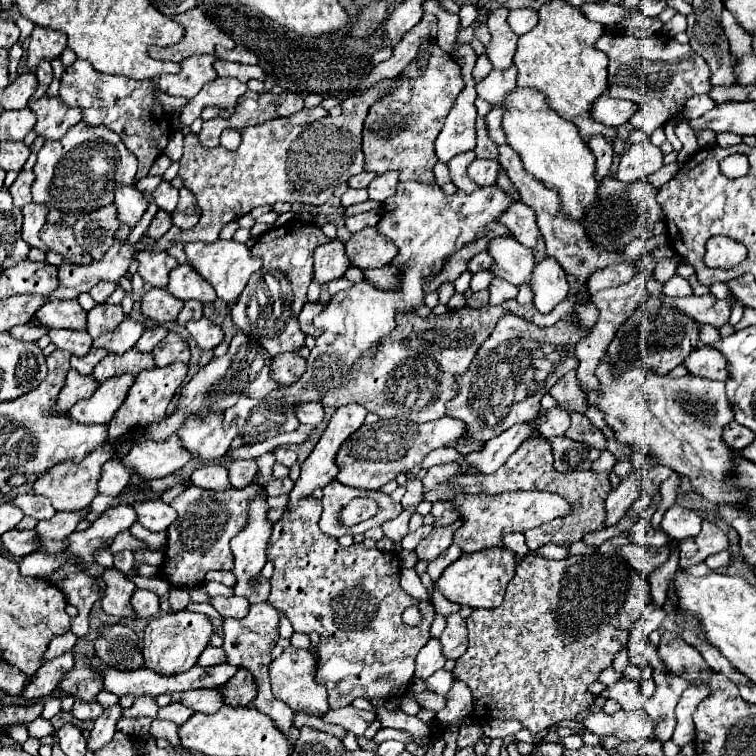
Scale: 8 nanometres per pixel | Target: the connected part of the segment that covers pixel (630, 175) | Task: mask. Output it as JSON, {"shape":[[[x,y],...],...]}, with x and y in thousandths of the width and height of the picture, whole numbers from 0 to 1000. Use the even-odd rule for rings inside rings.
{"shape":[[[858,185],[837,190],[821,209],[819,222],[813,228],[813,235],[827,241],[827,243],[837,243],[848,235],[861,233],[864,228],[869,228],[877,217],[877,204],[869,193],[864,193]]]}

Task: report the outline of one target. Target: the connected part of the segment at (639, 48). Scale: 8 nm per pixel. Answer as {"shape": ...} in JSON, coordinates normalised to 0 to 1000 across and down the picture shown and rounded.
{"shape":[[[803,42],[790,53],[787,61],[792,61],[806,78],[803,124],[843,138],[835,161],[856,180],[861,180],[866,169],[877,167],[882,159],[903,148],[906,135],[914,127],[933,124],[935,119],[940,119],[940,95],[933,79],[925,77],[925,71],[919,71],[911,58],[901,61],[882,45],[840,50],[829,45]]]}

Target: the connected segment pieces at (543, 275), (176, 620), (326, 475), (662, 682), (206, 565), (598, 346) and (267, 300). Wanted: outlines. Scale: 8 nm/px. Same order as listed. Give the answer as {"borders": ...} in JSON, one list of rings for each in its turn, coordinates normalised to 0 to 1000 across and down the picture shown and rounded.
{"borders":[[[[721,341],[705,357],[702,384],[708,389],[705,402],[716,415],[726,415],[739,399],[745,399],[753,389],[753,376],[747,368],[747,357],[734,347],[734,341]]],[[[250,804],[202,817],[194,825],[192,841],[189,841],[187,862],[192,870],[192,884],[200,884],[210,892],[239,892],[239,889],[250,886],[261,876],[261,870],[271,860],[271,854],[276,852],[279,839],[282,839],[279,817],[266,810],[253,810]]],[[[464,534],[464,537],[454,537],[454,540],[448,540],[448,542],[440,548],[440,553],[435,556],[433,569],[427,571],[425,582],[422,582],[419,590],[414,593],[411,603],[398,614],[398,630],[390,635],[390,646],[388,646],[385,653],[382,653],[380,672],[393,669],[401,659],[411,656],[414,648],[419,648],[419,646],[430,646],[430,643],[446,630],[448,616],[446,616],[446,611],[443,611],[443,603],[446,603],[448,593],[454,590],[454,585],[456,585],[456,582],[459,582],[459,579],[462,579],[478,561],[480,561],[483,550],[485,550],[485,542],[483,542],[480,537],[470,537],[470,534]]],[[[864,852],[856,857],[856,876],[866,884],[864,899],[869,905],[866,921],[853,929],[853,939],[861,947],[866,958],[866,979],[888,979],[888,971],[893,966],[893,934],[903,918],[903,913],[911,910],[911,902],[898,894],[882,894],[880,878],[874,876],[869,860]]],[[[335,638],[321,648],[306,646],[298,651],[263,648],[261,643],[250,643],[226,667],[237,683],[224,696],[224,720],[218,725],[218,741],[210,749],[210,762],[231,778],[258,778],[269,772],[276,754],[306,754],[308,730],[303,725],[303,717],[327,696],[327,675],[332,669],[332,661],[343,653],[351,653],[351,648]]],[[[845,358],[832,373],[821,376],[821,378],[813,378],[813,381],[803,381],[803,384],[792,384],[782,392],[782,399],[790,402],[792,407],[792,423],[790,429],[779,437],[776,444],[771,444],[766,450],[766,455],[761,458],[761,468],[766,474],[766,487],[763,487],[763,503],[766,503],[766,513],[769,519],[779,521],[784,516],[792,516],[792,503],[787,497],[787,489],[792,484],[792,479],[798,479],[800,468],[803,468],[803,458],[808,455],[808,450],[813,447],[813,439],[816,434],[837,415],[837,410],[853,397],[856,392],[856,370],[861,366],[861,362],[852,358]]],[[[382,291],[380,296],[364,299],[345,310],[340,323],[332,328],[332,336],[348,344],[348,354],[332,365],[327,384],[321,384],[321,389],[306,407],[306,421],[308,429],[329,447],[343,447],[345,458],[353,458],[353,466],[358,471],[390,466],[403,455],[393,418],[406,399],[406,381],[414,362],[414,331],[417,325],[433,320],[438,320],[438,315],[430,312],[417,294],[411,296]]]]}

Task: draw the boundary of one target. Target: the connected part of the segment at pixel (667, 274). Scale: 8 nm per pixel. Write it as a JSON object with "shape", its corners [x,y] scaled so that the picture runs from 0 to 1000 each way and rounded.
{"shape":[[[901,341],[877,344],[874,349],[869,349],[869,354],[866,354],[866,370],[874,373],[874,376],[880,376],[882,370],[888,370],[893,365],[893,354],[896,354],[898,347],[901,347]]]}

